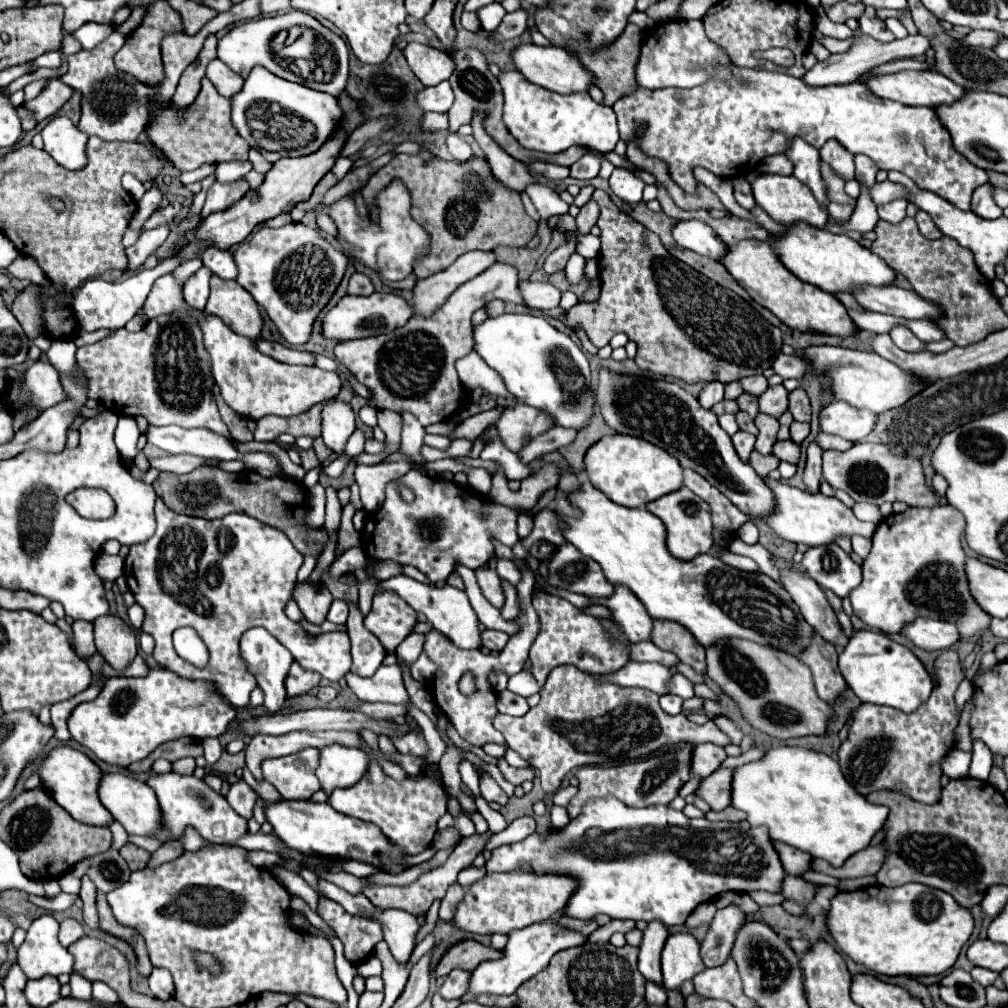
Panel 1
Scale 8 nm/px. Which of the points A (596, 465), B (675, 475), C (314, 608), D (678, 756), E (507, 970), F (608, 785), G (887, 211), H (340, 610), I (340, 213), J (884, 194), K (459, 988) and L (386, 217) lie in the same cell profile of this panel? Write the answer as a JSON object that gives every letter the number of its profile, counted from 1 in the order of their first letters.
{"A":1,"B":1,"C":2,"D":3,"E":4,"F":3,"G":5,"H":6,"I":7,"J":8,"K":9,"L":7}

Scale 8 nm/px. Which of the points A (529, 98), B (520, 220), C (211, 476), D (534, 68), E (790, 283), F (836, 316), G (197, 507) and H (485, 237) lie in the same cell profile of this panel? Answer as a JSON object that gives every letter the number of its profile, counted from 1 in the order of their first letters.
{"A":1,"B":2,"C":3,"D":4,"E":5,"F":5,"G":3,"H":2}

